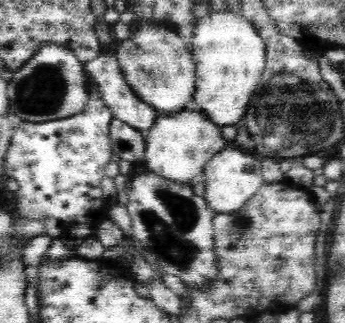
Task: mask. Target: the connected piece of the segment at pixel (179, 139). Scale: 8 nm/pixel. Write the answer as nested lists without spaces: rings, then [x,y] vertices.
[[[195,106],[168,115],[159,115],[153,125],[141,131],[146,141],[146,168],[170,180],[193,184],[201,178],[205,164],[226,147],[221,126],[210,121]]]

